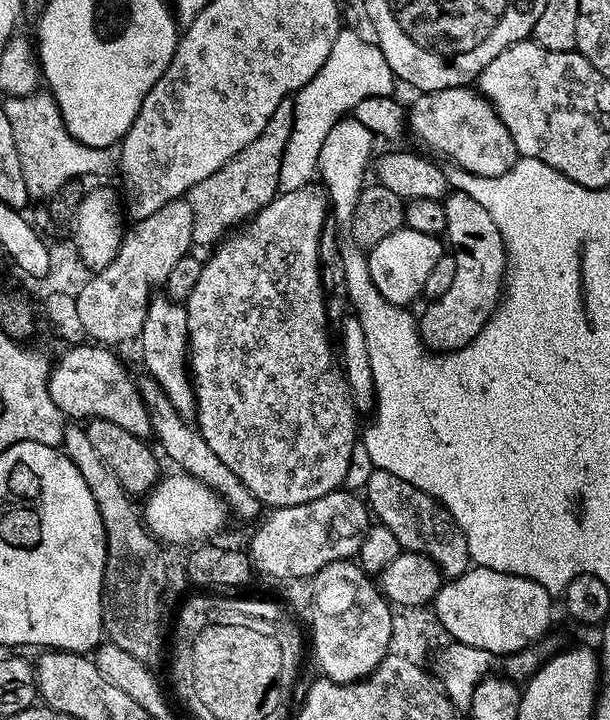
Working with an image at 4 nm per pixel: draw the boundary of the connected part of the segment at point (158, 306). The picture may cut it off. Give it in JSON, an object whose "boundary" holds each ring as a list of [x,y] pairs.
{"boundary":[[[164,294],[153,295],[146,310],[146,322],[138,337],[138,345],[144,351],[147,375],[155,380],[164,391],[166,398],[181,416],[188,418],[196,410],[196,394],[188,367],[188,309]]]}

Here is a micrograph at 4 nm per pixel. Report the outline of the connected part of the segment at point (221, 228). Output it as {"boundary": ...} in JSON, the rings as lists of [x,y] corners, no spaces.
{"boundary":[[[291,99],[278,102],[278,110],[274,110],[270,122],[266,122],[266,130],[262,130],[262,134],[258,134],[258,138],[254,138],[250,146],[246,146],[238,155],[230,158],[226,166],[214,170],[210,178],[202,178],[202,182],[188,189],[186,199],[188,205],[192,207],[194,218],[193,245],[212,243],[215,245],[225,233],[255,216],[278,195],[280,192],[278,174],[282,170],[282,154],[286,150],[286,142],[290,142],[294,126],[292,106]]]}

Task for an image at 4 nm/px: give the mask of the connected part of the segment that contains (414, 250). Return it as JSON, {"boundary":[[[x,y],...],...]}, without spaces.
{"boundary":[[[410,227],[394,230],[394,234],[386,234],[382,242],[378,242],[367,253],[368,276],[378,286],[382,298],[391,304],[408,306],[408,303],[424,291],[424,283],[440,258],[453,251],[452,233],[447,229],[439,231],[436,236],[424,234]]]}

